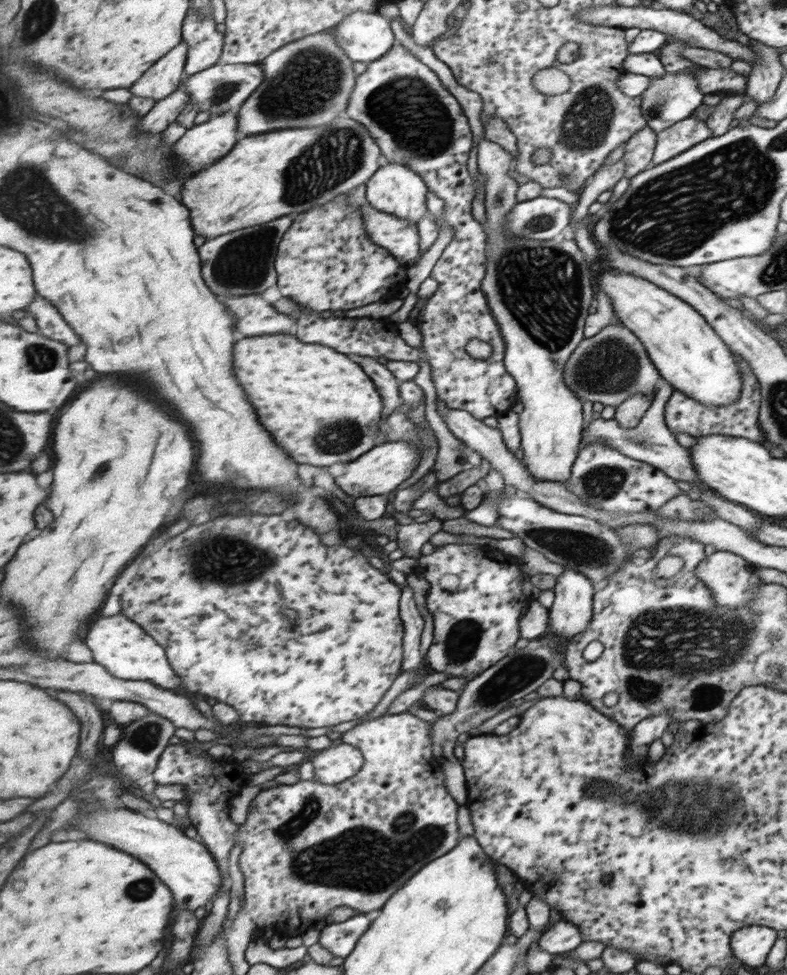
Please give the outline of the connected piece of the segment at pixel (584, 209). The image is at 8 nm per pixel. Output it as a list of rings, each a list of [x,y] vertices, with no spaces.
[[[621,160],[603,165],[579,192],[576,213],[572,214],[572,220],[582,220],[590,216],[589,206],[595,204],[603,192],[612,190],[613,185],[624,175],[625,166]]]

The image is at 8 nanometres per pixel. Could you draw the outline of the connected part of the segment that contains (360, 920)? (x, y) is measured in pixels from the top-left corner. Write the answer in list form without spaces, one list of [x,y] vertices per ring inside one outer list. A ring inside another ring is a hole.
[[[359,913],[343,923],[329,923],[320,932],[317,945],[346,959],[355,951],[359,939],[369,931],[373,922],[373,918],[369,918],[366,913]]]

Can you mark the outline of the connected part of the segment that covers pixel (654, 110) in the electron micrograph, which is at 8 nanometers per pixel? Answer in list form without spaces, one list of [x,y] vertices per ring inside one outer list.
[[[664,71],[659,78],[655,77],[648,77],[649,88],[639,98],[642,116],[646,117],[647,126],[656,134],[691,115],[705,96],[699,92],[697,80],[693,78],[694,74],[691,71]]]

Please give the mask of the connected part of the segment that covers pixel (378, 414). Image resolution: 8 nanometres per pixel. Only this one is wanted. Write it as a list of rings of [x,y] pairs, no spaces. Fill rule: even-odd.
[[[291,334],[243,338],[235,344],[235,376],[255,406],[261,424],[297,462],[331,466],[335,462],[357,460],[375,448],[375,438],[381,432],[383,397],[373,380],[349,356],[323,344],[303,344]]]

